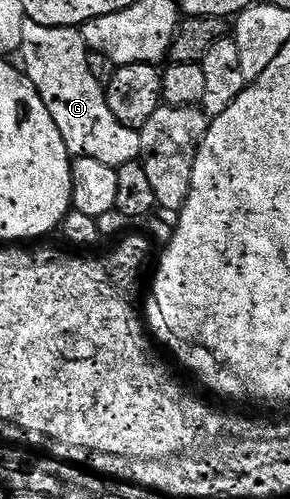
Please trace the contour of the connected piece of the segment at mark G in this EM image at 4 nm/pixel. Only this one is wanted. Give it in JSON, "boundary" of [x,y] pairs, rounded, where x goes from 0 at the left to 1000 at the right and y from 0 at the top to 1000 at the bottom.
{"boundary":[[[103,40],[83,42],[62,106],[79,108],[76,138],[93,158],[128,176],[141,200],[155,200],[155,216],[169,216],[169,232],[183,232],[183,248],[197,248],[197,265],[210,265],[210,281],[224,281],[224,297],[245,309],[248,319],[338,321],[345,329],[376,329],[400,337],[448,325],[483,323],[479,263],[417,248],[376,220],[362,172],[338,166],[307,144],[300,90],[283,66],[262,54],[159,52]]]}

